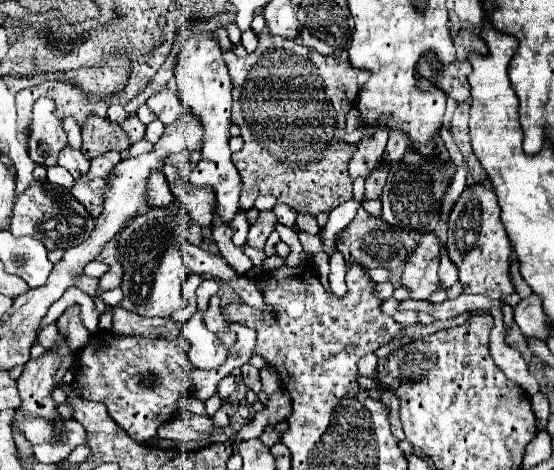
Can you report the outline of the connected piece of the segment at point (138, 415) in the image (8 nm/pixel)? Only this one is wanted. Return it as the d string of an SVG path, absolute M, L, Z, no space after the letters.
M111 332L91 334L87 346L77 354L79 372L75 382L81 388L81 398L103 402L109 416L133 440L147 444L157 436L157 428L173 418L179 410L179 400L185 396L189 364L189 342L185 338L141 338L117 336Z

